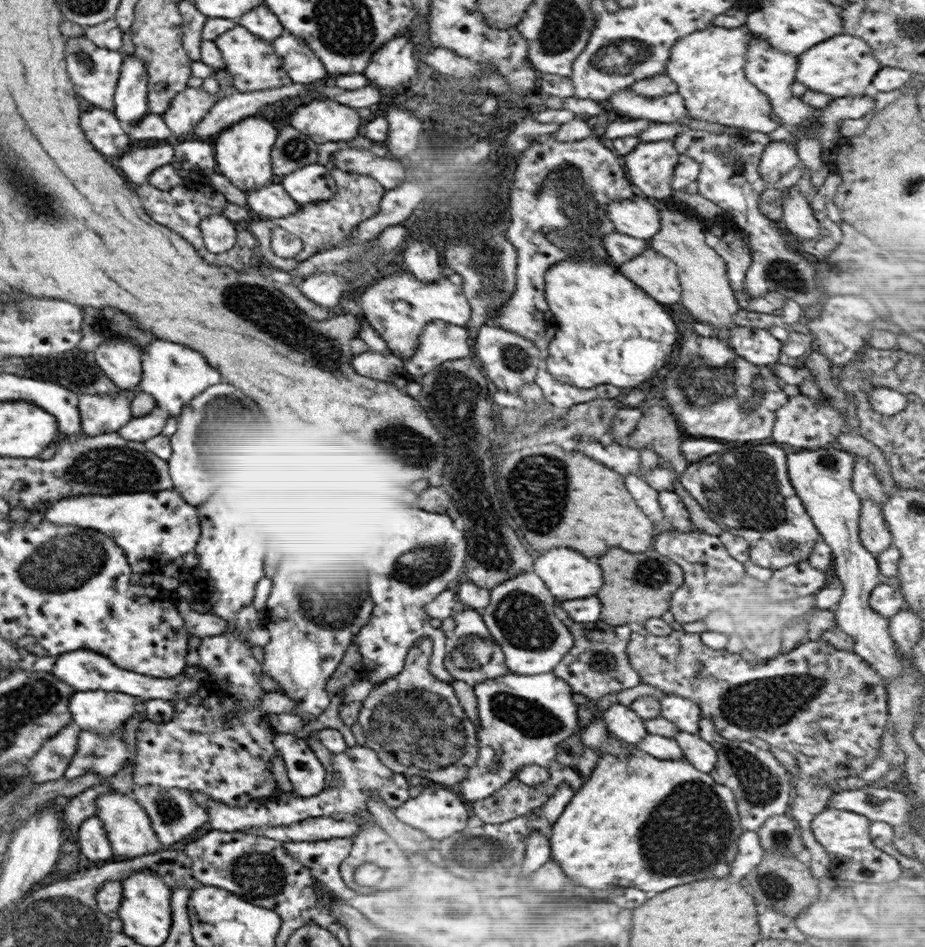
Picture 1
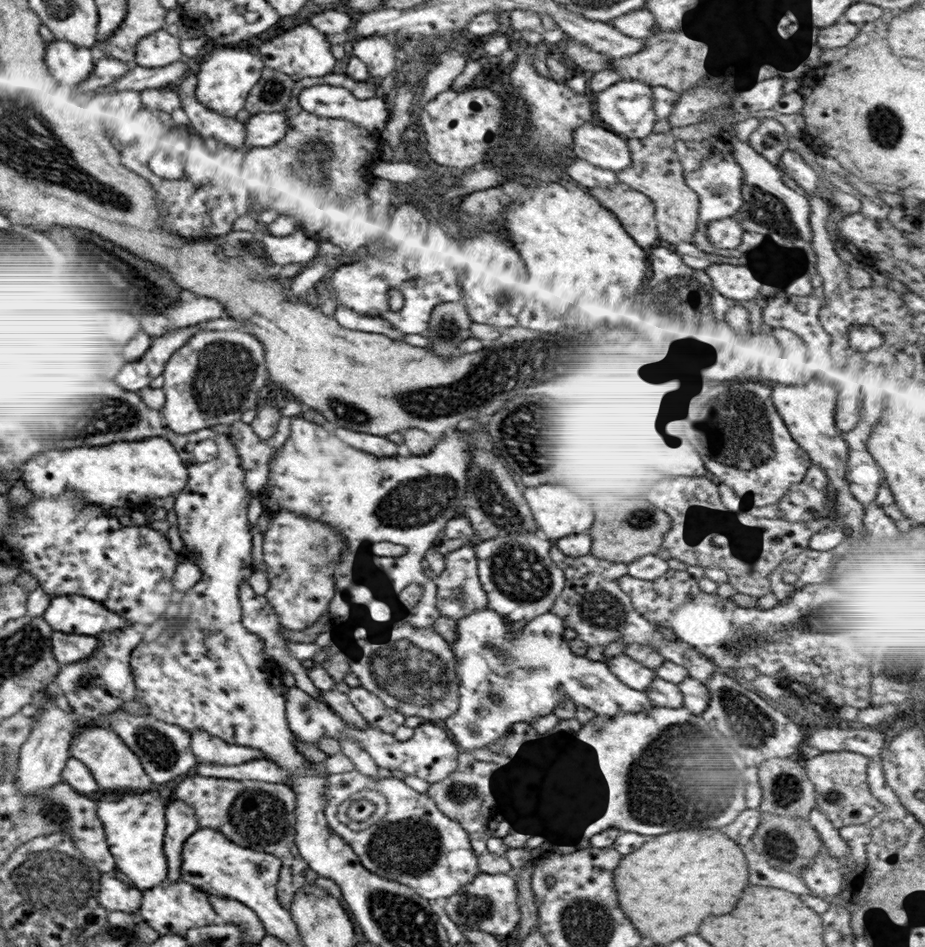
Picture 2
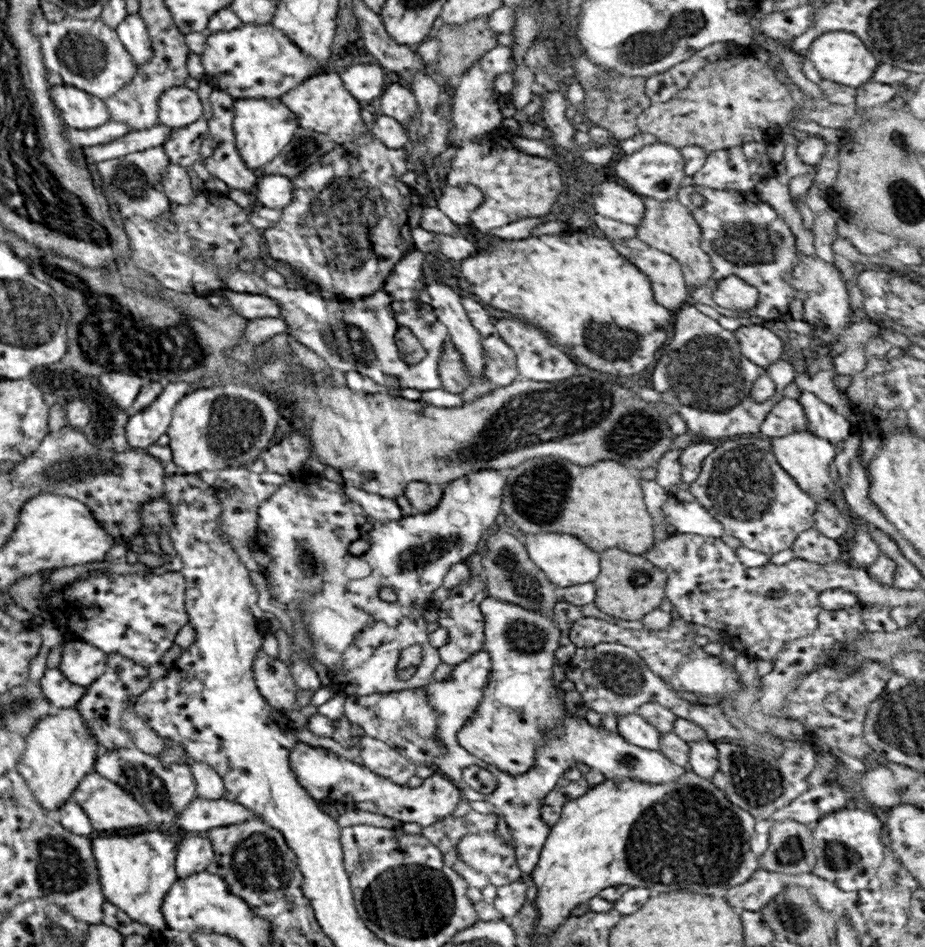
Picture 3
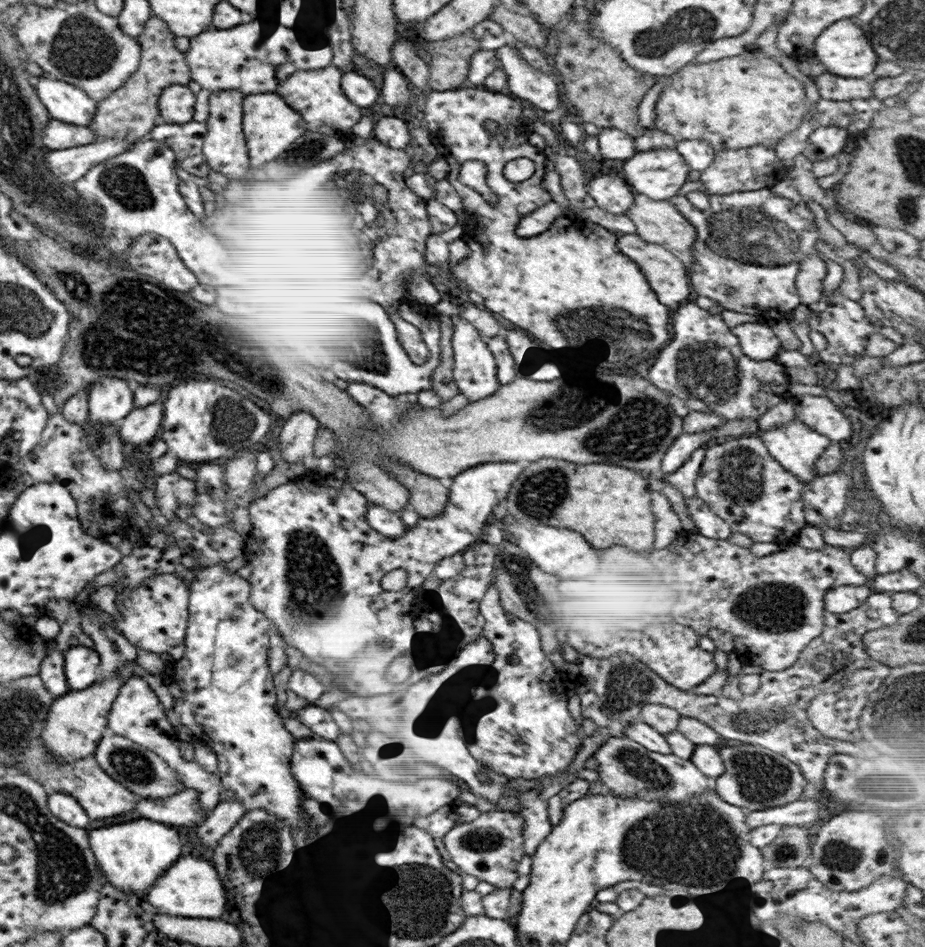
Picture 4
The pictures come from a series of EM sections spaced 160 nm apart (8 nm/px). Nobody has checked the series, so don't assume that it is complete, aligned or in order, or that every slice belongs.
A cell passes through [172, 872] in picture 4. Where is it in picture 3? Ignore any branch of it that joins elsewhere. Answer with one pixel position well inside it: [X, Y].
[200, 904]

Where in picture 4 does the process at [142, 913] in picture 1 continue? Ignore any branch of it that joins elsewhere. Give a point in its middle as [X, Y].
[131, 856]

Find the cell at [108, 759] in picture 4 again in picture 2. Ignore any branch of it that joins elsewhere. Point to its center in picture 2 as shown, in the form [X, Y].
[164, 751]

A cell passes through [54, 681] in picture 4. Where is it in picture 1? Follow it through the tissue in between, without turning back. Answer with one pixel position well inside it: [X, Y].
[101, 713]

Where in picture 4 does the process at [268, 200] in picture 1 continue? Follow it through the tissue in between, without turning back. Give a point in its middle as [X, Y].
[224, 147]

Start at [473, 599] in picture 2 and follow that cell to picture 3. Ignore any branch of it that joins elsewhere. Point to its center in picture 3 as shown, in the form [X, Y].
[460, 614]

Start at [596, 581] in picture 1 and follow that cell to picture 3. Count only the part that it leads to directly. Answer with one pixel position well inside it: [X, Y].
[565, 561]

